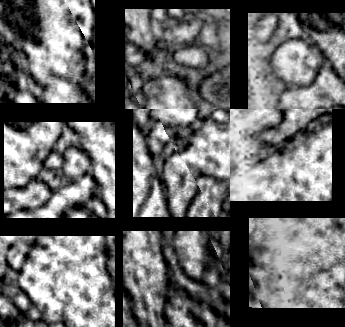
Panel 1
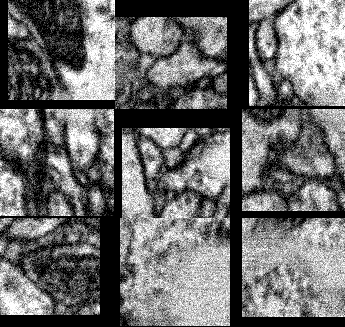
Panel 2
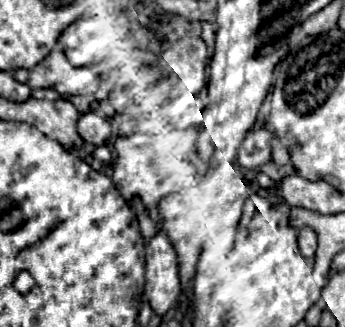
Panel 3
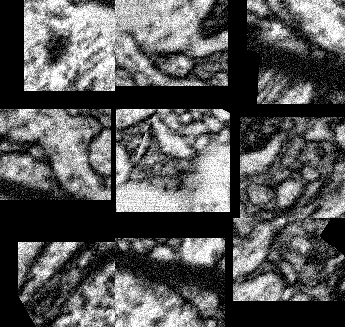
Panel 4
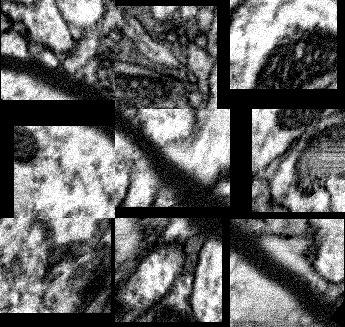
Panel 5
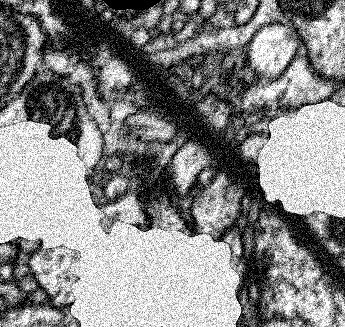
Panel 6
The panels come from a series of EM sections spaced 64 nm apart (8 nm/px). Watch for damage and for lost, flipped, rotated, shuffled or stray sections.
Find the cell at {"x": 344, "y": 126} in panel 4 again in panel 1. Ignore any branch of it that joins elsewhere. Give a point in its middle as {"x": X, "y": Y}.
{"x": 133, "y": 55}

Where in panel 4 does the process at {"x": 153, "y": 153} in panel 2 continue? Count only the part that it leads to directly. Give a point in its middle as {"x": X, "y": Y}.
{"x": 286, "y": 192}

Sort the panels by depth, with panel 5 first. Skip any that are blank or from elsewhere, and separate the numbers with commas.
5, 2, 3, 1, 6, 4

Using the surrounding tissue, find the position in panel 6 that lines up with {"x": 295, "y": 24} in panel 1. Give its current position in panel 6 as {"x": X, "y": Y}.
{"x": 276, "y": 6}

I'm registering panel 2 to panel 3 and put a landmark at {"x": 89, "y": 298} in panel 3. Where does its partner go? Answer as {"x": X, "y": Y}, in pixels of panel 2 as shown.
{"x": 158, "y": 273}

